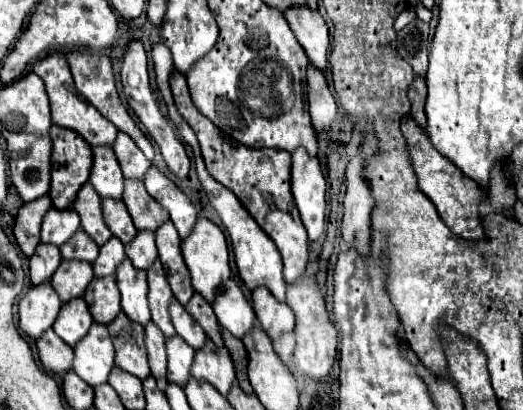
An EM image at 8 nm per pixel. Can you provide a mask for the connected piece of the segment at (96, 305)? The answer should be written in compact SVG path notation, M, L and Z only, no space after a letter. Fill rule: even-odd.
M95 277L91 285L87 285L87 293L83 293L83 299L89 305L89 311L97 323L111 323L117 313L121 311L119 305L119 289L115 283L115 277Z

